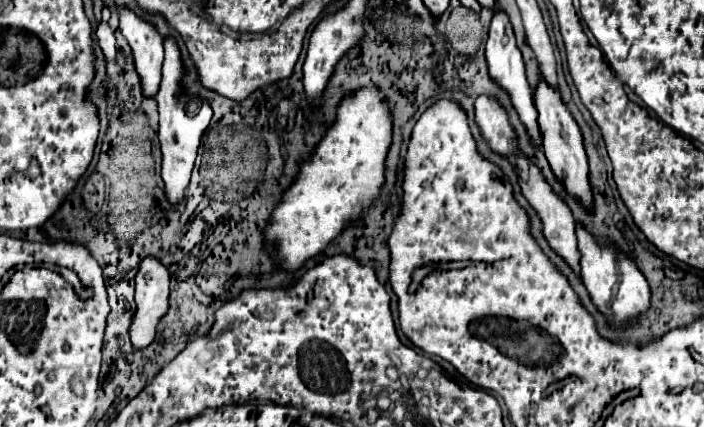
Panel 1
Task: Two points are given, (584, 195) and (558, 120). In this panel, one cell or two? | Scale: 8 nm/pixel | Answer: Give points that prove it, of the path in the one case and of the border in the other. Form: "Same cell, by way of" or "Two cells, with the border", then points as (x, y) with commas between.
Same cell, by way of (572, 170), (560, 145)

